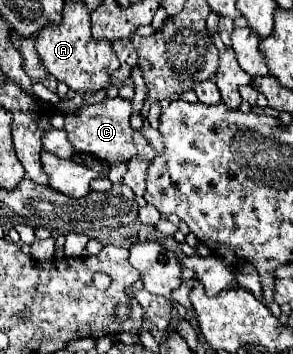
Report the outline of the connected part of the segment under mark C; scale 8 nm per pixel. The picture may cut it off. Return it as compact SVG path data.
M114 97L114 99L104 99L102 103L94 105L84 105L74 113L64 111L64 131L68 135L70 145L84 155L94 155L106 163L116 163L124 161L128 163L136 155L136 147L132 141L132 129L130 129L130 115L132 115L132 103Z

